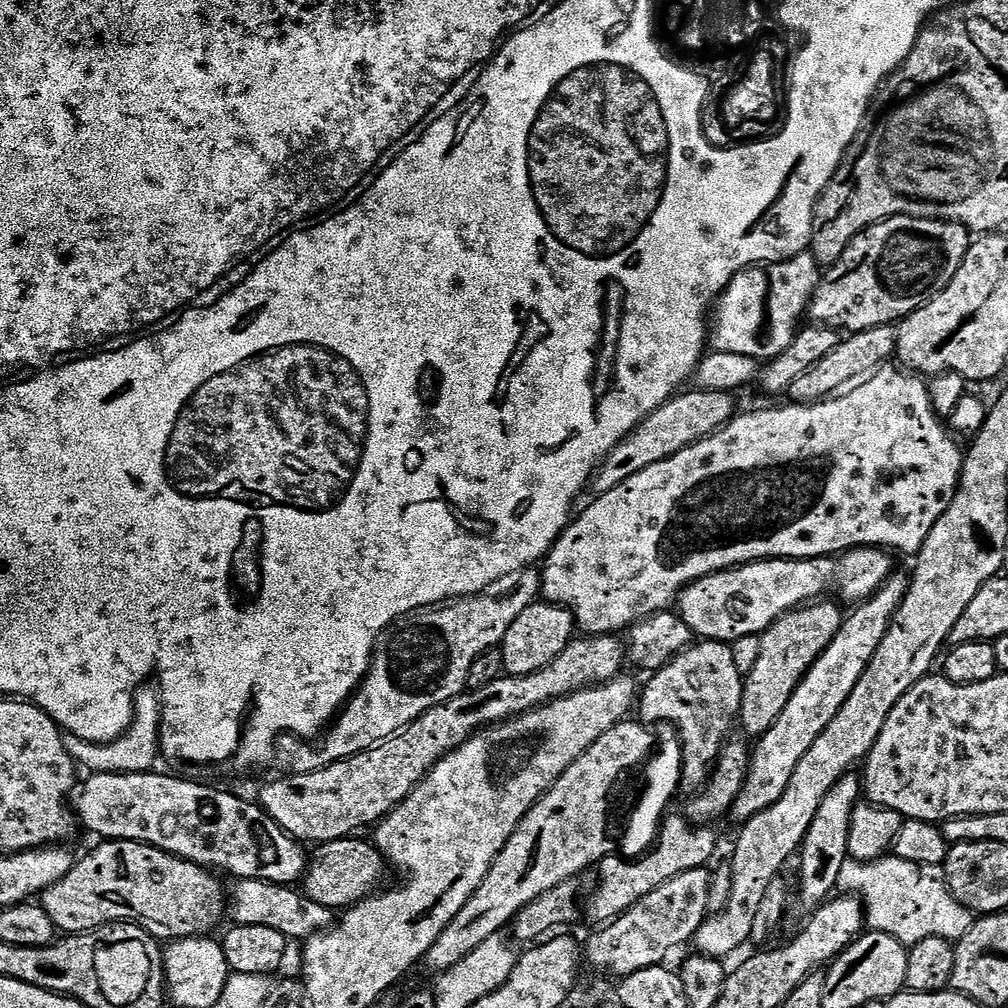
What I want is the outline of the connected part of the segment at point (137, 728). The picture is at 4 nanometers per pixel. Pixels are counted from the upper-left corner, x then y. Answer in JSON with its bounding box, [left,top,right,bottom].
[64,686,162,774]

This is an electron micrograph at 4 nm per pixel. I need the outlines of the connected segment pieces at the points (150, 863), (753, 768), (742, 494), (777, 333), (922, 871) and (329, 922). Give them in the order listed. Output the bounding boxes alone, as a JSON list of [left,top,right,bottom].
[[42,840,226,942],[730,571,909,826],[540,367,965,636],[710,251,822,362],[836,854,976,948],[230,880,334,942]]

